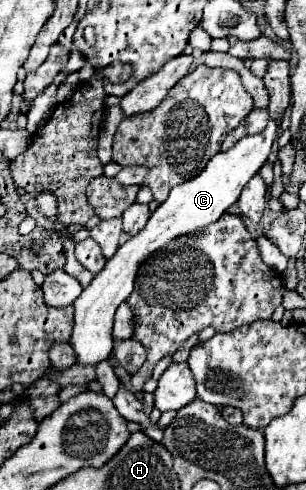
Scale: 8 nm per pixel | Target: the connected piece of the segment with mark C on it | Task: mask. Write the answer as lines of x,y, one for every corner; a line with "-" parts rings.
269,120
267,128
263,132
245,136
233,148
213,156
209,160
207,168
199,176
195,176
171,190
169,198
151,214
147,226
137,236
129,238
123,246
119,246
115,256
111,260
107,260
105,268
93,278
93,282
83,290
83,294
73,304
75,306
75,328
73,328
73,336
71,336
71,346
77,354
77,364
97,364
97,362
103,362
109,358
109,354
113,350
113,338
111,338
113,316
115,316
115,310
119,308
119,304
125,302
129,298
129,294
133,292
135,274
137,274
141,262
155,250
163,248
169,240
217,222
239,200
239,194
245,188
245,184
267,162
267,158
271,154
273,138
277,138
277,132
279,132
277,122

